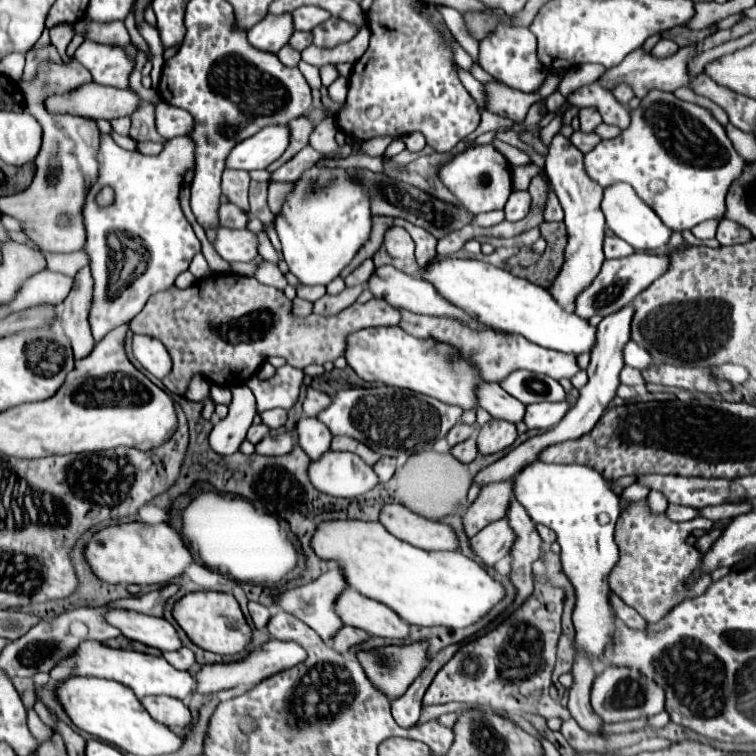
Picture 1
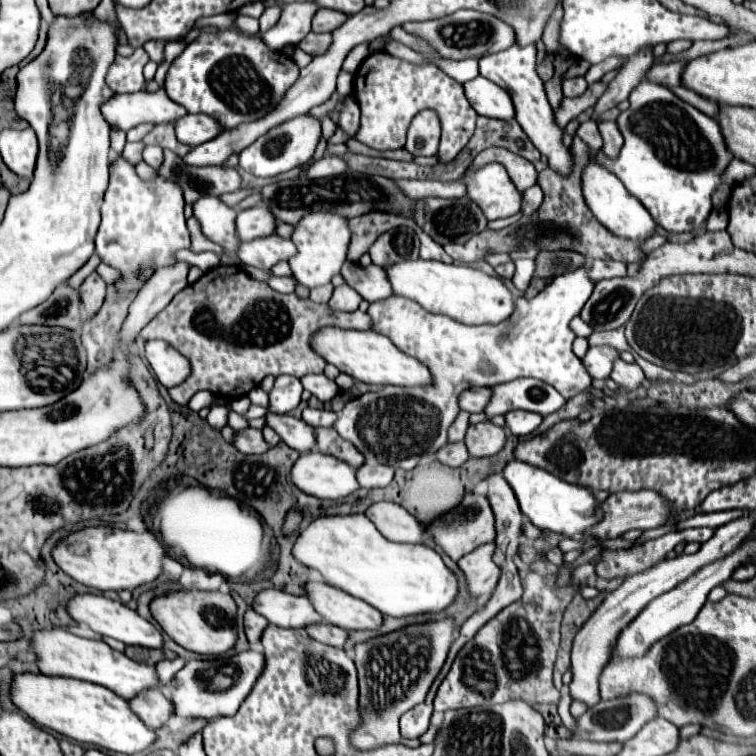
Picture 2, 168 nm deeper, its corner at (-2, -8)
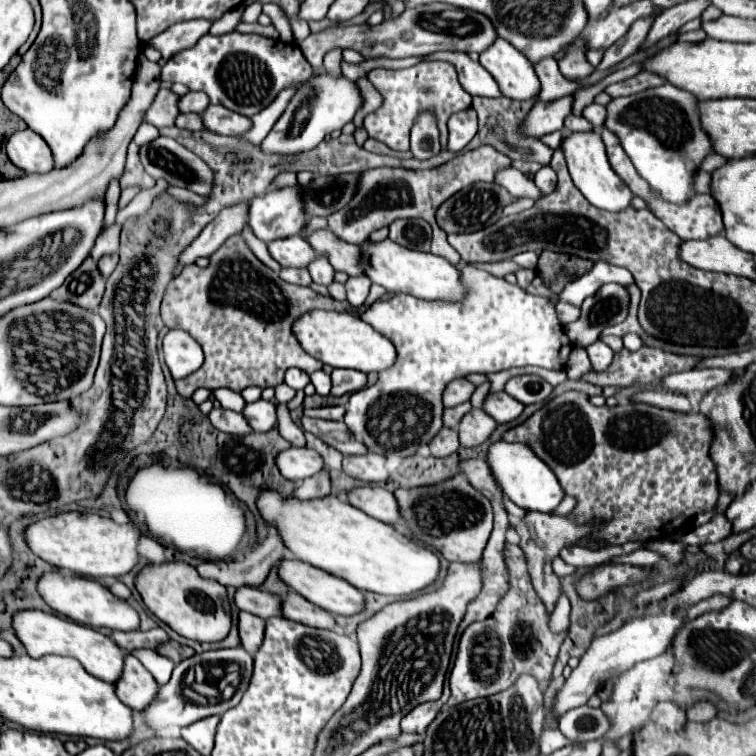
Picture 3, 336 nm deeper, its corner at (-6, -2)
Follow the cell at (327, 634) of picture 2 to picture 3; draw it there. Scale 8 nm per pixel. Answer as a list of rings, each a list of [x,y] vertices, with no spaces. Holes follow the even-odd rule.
[[[288,589],[286,597],[282,597],[282,617],[304,623],[308,627],[318,627],[318,629],[336,629],[334,617],[312,605],[310,601],[306,601],[302,595],[294,593],[292,589]]]

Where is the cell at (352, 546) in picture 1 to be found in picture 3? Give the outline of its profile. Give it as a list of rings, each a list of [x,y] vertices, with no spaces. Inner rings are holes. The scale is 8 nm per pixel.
[[[264,489],[264,493],[260,493],[256,503],[258,503],[258,511],[260,511],[260,517],[264,519],[264,523],[268,527],[274,527],[280,533],[284,545],[300,561],[306,561],[318,569],[324,569],[324,571],[348,581],[350,585],[354,585],[360,591],[374,591],[374,593],[382,593],[382,595],[404,597],[404,595],[412,595],[412,593],[424,589],[438,575],[438,569],[440,569],[438,557],[430,549],[426,549],[414,541],[408,541],[394,527],[368,517],[366,513],[352,507],[350,503],[340,501],[336,495],[328,495],[328,497],[322,497],[316,501],[296,501],[294,497],[280,497],[278,493],[272,493],[272,489]]]

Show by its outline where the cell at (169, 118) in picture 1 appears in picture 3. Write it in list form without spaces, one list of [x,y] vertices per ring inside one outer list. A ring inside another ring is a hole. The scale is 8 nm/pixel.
[[[208,105],[208,109],[202,113],[202,121],[206,129],[218,135],[240,135],[252,129],[252,121],[248,117],[232,113],[222,105]]]

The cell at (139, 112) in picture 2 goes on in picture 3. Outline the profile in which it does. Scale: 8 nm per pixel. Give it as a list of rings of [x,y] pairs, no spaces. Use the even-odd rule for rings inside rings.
[[[190,91],[188,95],[180,97],[178,101],[178,107],[182,113],[202,113],[206,107],[210,105],[208,101],[208,95],[206,93],[200,93],[200,91]]]

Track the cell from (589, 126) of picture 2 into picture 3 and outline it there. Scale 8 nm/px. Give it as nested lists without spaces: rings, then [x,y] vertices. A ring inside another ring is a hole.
[[[568,115],[568,117],[564,119],[564,131],[574,133],[574,131],[586,131],[586,129],[592,129],[592,127],[590,127],[590,123],[588,123],[584,117]]]

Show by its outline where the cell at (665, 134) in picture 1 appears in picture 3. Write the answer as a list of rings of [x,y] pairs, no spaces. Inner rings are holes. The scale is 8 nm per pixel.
[[[670,83],[630,97],[616,97],[606,105],[604,127],[612,131],[636,171],[670,203],[684,203],[694,195],[692,179],[702,159],[712,153],[710,139],[700,127],[696,99]]]

